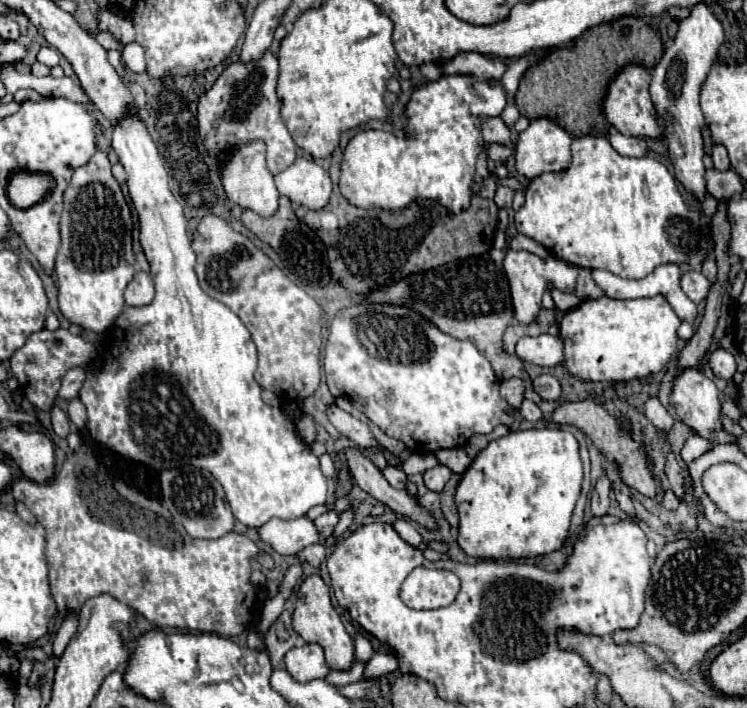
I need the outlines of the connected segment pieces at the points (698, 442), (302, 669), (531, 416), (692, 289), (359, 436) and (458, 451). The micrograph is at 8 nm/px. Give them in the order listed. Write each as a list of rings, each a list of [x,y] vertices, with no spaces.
[[[691,436],[681,450],[681,458],[689,464],[689,462],[697,460],[699,456],[703,456],[709,448],[715,448],[713,440],[705,440],[703,436]]]
[[[305,644],[301,648],[291,648],[285,654],[285,670],[297,682],[309,682],[325,678],[329,668],[325,664],[323,648],[319,644]]]
[[[523,400],[519,412],[521,412],[521,416],[523,416],[525,420],[529,420],[529,422],[539,422],[539,420],[543,418],[539,406],[537,406],[533,400]]]
[[[689,270],[687,274],[681,276],[681,288],[689,296],[689,300],[693,300],[695,304],[699,304],[707,296],[709,286],[711,282],[699,270]]]
[[[335,404],[329,406],[327,416],[331,420],[331,424],[341,432],[341,436],[347,436],[359,450],[367,450],[367,448],[381,448],[379,442],[375,440],[373,432],[369,430],[367,424],[363,424],[361,420],[353,418],[351,414],[343,412],[341,408],[337,408]]]
[[[453,448],[453,450],[437,450],[435,458],[439,464],[451,468],[455,474],[463,474],[465,468],[471,464],[471,458],[465,454],[463,448]]]

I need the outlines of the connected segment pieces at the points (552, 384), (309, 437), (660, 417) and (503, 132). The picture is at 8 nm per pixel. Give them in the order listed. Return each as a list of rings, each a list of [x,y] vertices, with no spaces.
[[[541,374],[533,380],[533,390],[543,398],[543,400],[557,400],[561,396],[561,384],[555,376],[551,374]]]
[[[301,416],[301,420],[297,422],[297,434],[303,438],[305,444],[313,444],[317,438],[315,420],[311,416]]]
[[[650,396],[645,402],[645,416],[663,432],[669,432],[673,426],[673,418],[669,416],[669,412],[661,406],[660,401],[655,396]]]
[[[489,118],[481,124],[483,130],[483,138],[487,144],[505,144],[507,148],[513,148],[513,140],[511,140],[511,130],[505,126],[505,122],[501,118]]]

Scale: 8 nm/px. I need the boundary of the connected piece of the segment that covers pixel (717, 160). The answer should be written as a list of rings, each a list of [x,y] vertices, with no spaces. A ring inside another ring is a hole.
[[[713,146],[713,154],[711,156],[713,156],[713,164],[715,164],[717,170],[725,172],[725,170],[731,168],[729,158],[727,158],[727,150],[723,146]]]

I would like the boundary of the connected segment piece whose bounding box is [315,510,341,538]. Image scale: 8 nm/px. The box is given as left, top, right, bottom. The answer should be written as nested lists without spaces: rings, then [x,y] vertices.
[[[331,510],[331,512],[327,512],[327,514],[321,514],[317,520],[315,520],[315,526],[317,526],[317,530],[321,532],[321,538],[327,538],[331,532],[333,532],[333,528],[335,528],[335,524],[339,522],[339,512],[337,510]]]

